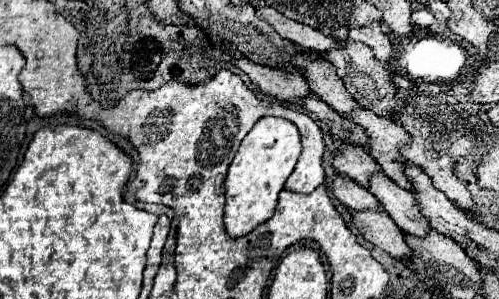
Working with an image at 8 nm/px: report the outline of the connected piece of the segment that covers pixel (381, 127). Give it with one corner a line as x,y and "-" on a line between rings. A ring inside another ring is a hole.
361,105
357,109
353,109
351,113
345,113
343,117
351,119
353,123
357,123
365,129
365,133
369,135
367,153
377,161
381,171
389,179
393,179
399,187
411,189
411,183
407,183
407,179
403,175
403,159
399,155
399,145
411,141
407,131
403,131
403,127
399,127
389,117
375,115
373,111
369,111

